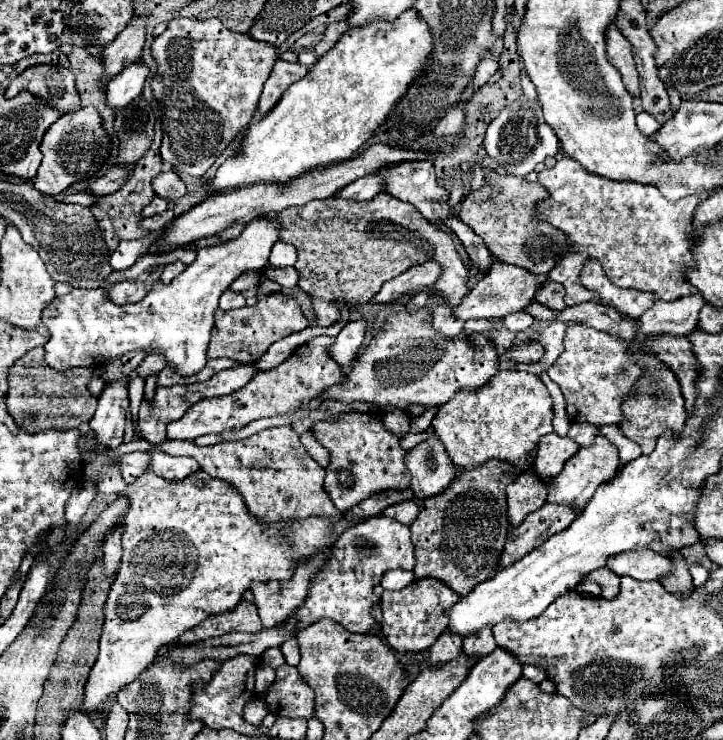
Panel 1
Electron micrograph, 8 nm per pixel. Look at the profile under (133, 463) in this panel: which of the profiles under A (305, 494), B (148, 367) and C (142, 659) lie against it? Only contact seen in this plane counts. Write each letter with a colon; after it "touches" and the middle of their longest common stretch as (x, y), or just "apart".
A: touches (130, 453)
B: apart
C: touches (138, 476)

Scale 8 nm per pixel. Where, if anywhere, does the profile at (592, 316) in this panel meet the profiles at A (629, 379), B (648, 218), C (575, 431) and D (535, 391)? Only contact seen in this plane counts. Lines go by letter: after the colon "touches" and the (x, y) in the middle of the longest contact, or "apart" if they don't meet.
A: touches (599, 330)
B: touches (585, 301)
C: apart
D: apart

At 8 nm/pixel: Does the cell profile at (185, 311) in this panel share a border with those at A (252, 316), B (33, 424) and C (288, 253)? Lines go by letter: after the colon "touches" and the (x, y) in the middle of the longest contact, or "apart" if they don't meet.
A: touches (207, 347)
B: touches (63, 370)
C: touches (270, 250)

